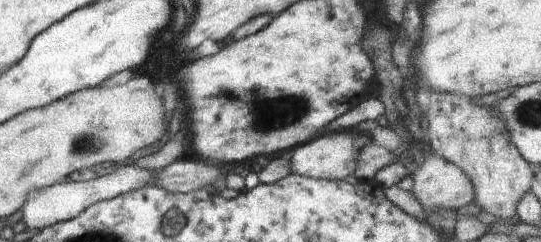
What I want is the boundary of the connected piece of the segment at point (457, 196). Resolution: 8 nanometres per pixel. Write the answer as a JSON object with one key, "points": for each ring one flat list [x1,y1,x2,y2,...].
{"points":[[434,151,422,155,419,159,419,166,412,170,415,184,411,192,417,197,423,207,433,209,428,212,442,208,457,210,475,202,472,182,469,177,465,176,464,170,459,169,452,162,446,161]]}

